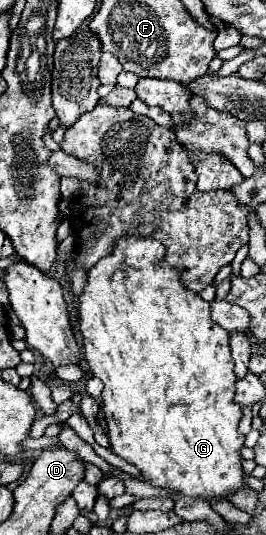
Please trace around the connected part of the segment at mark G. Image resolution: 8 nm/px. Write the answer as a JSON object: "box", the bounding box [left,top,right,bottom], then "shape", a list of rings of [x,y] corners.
{"box":[79,234,245,500],"shape":[[[137,234],[121,236],[121,240],[115,242],[113,252],[105,258],[101,258],[91,270],[87,270],[87,282],[79,296],[79,328],[83,336],[85,346],[85,360],[93,372],[103,384],[103,406],[107,418],[107,434],[111,448],[117,456],[127,460],[129,464],[137,466],[141,470],[141,480],[147,480],[153,486],[175,490],[171,500],[177,500],[181,496],[197,496],[197,498],[229,498],[231,492],[235,492],[239,486],[245,486],[243,482],[243,466],[239,450],[243,446],[243,436],[237,432],[239,420],[241,420],[241,406],[235,402],[235,382],[233,376],[233,358],[229,348],[229,332],[225,332],[217,322],[211,320],[211,304],[201,300],[201,296],[193,290],[187,290],[181,282],[181,274],[177,268],[165,262],[165,246],[157,242],[155,238],[141,238]]]}

